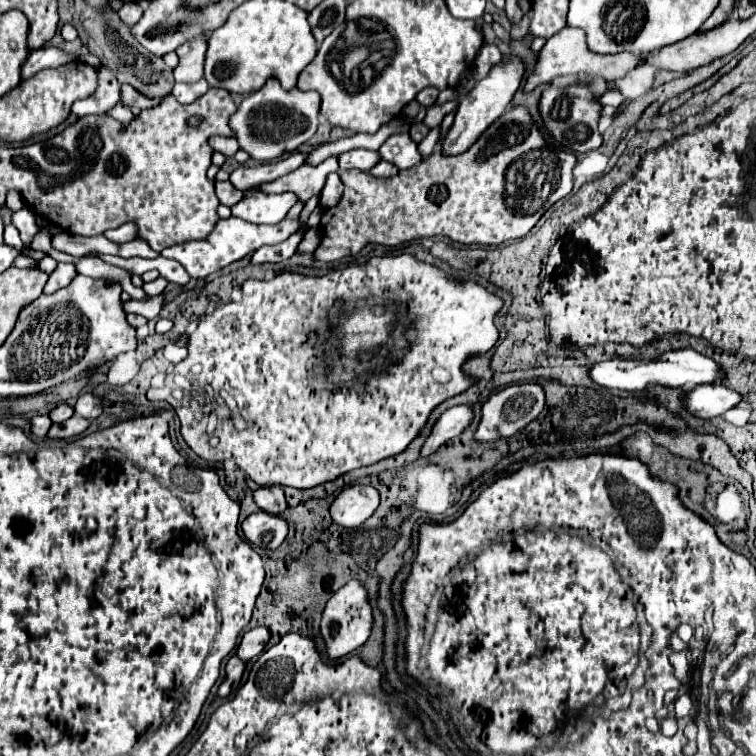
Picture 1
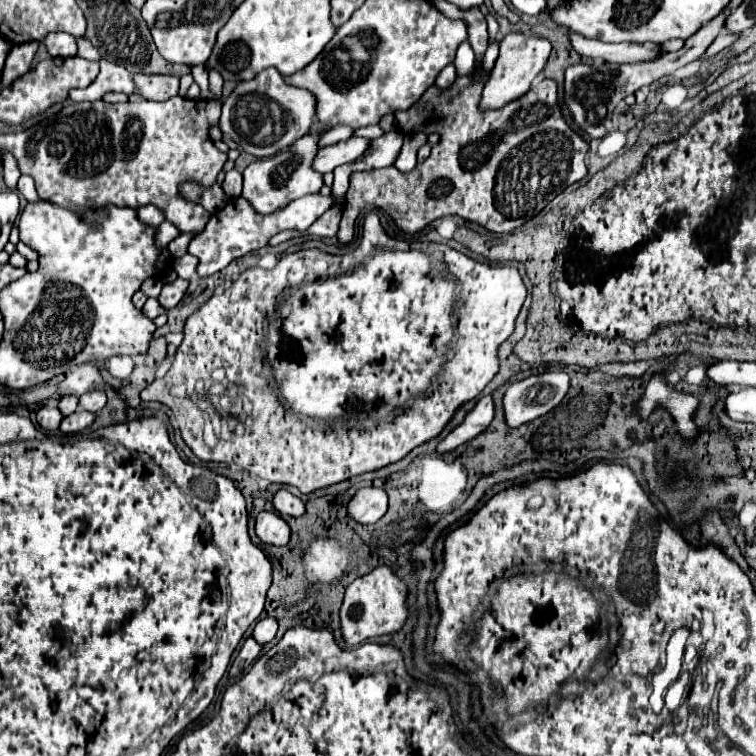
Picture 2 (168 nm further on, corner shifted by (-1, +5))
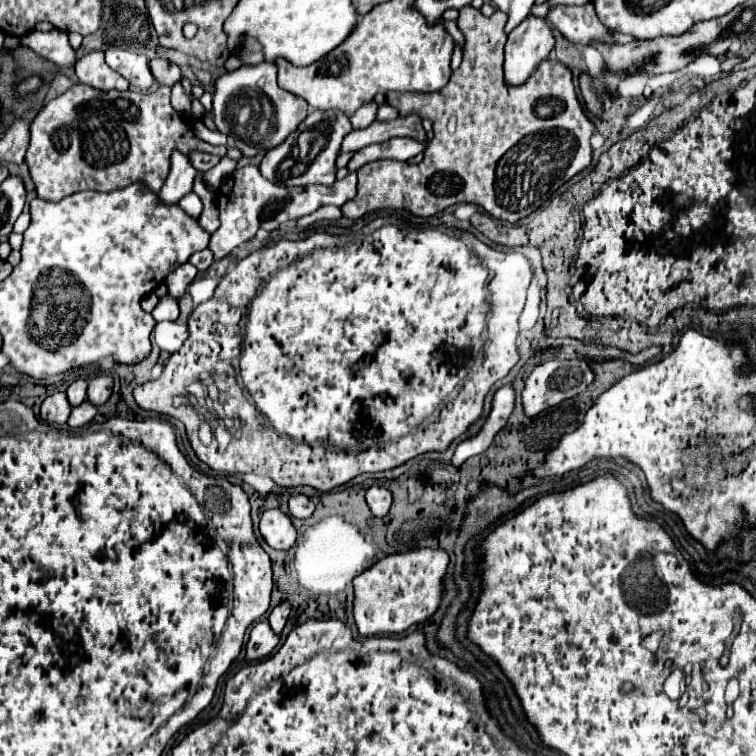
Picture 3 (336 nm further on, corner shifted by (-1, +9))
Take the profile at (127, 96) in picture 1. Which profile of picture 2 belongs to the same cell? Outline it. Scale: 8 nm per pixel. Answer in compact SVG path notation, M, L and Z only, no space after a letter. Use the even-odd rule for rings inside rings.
M141 75L133 77L137 93L147 101L167 101L179 93L179 77L173 75Z

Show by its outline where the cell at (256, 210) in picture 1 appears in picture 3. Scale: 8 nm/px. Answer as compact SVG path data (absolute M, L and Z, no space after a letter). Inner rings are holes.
M319 111L307 115L307 119L277 147L265 153L259 169L269 181L279 181L279 185L333 185L337 175L337 157L341 151L341 141L353 131L349 117L343 111Z

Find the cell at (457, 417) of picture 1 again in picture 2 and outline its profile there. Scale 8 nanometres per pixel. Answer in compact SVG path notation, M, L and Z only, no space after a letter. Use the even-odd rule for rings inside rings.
M485 395L475 403L475 407L465 415L465 419L437 445L437 453L451 451L471 441L473 437L477 437L481 431L487 429L491 419L493 419L493 401L491 395Z

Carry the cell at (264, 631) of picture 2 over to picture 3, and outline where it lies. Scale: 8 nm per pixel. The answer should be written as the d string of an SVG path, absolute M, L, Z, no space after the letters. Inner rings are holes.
M285 601L285 603L279 603L271 615L269 615L269 623L271 623L271 629L275 629L275 633L281 633L285 623L287 623L287 617L289 617L289 611L291 611L291 605Z

